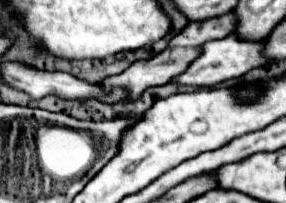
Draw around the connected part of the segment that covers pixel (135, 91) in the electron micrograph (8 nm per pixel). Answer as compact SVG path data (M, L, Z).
M168 47L148 61L132 63L124 73L104 79L106 87L130 87L130 99L138 99L148 87L166 85L182 75L194 59L202 55L202 47Z

